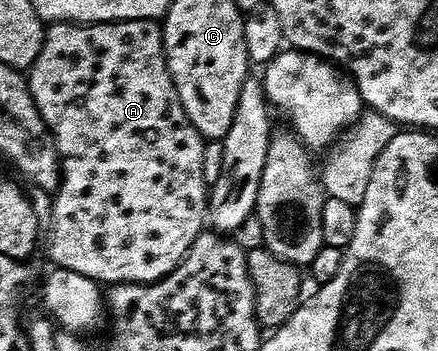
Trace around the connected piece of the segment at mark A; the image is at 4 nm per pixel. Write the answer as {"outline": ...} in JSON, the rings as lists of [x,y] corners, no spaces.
{"outline":[[[128,18],[124,22],[54,22],[51,23],[44,31],[44,39],[42,40],[42,48],[38,52],[38,56],[34,60],[34,64],[29,66],[26,71],[28,87],[30,88],[30,96],[34,96],[34,104],[38,108],[38,112],[42,116],[42,120],[48,126],[48,131],[52,134],[52,139],[56,145],[56,151],[60,157],[60,188],[55,191],[52,202],[52,231],[47,231],[46,242],[48,238],[48,254],[52,257],[51,265],[56,268],[63,268],[70,272],[78,272],[82,276],[92,278],[98,284],[115,284],[118,282],[156,282],[162,276],[166,276],[174,269],[186,256],[186,252],[190,248],[190,244],[194,244],[194,240],[205,229],[206,211],[208,208],[208,192],[209,183],[204,180],[202,172],[202,156],[204,155],[204,144],[206,139],[200,135],[198,128],[194,128],[194,124],[190,124],[190,116],[186,116],[186,108],[182,108],[182,100],[178,96],[178,92],[174,88],[174,80],[168,71],[168,62],[164,58],[164,32],[159,21],[150,18]]]}

